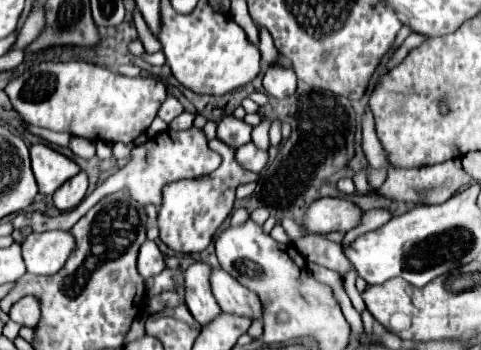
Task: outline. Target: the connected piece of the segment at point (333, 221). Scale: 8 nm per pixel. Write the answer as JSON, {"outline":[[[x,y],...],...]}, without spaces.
{"outline":[[[320,198],[306,212],[302,226],[312,234],[348,232],[362,220],[362,210],[344,198]]]}

